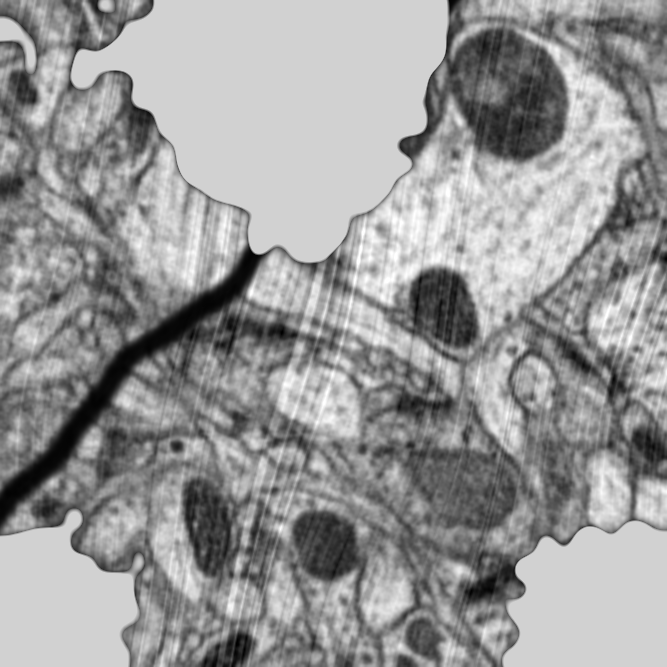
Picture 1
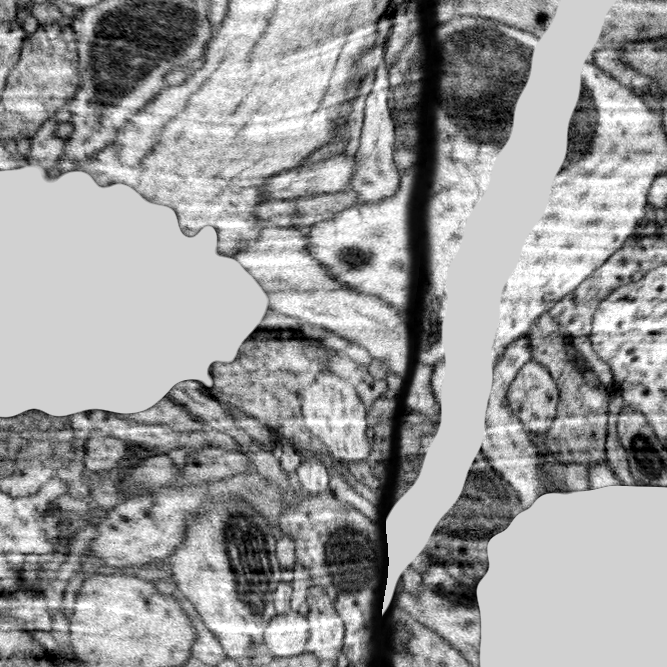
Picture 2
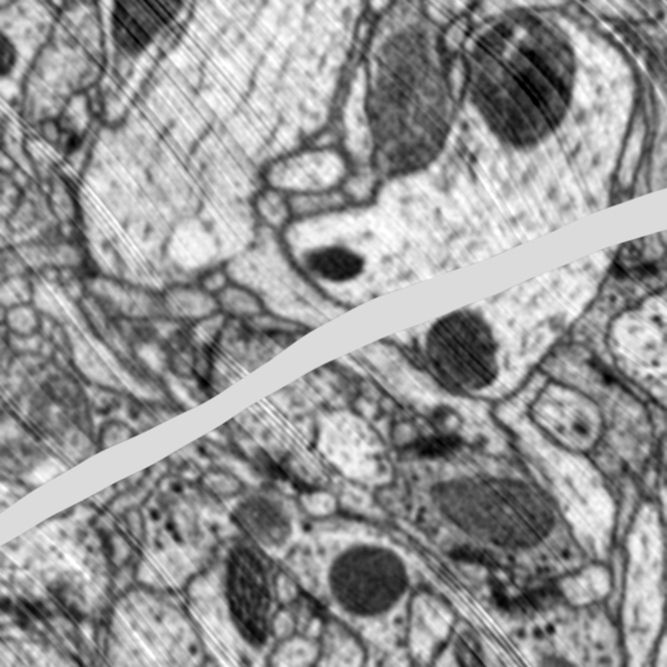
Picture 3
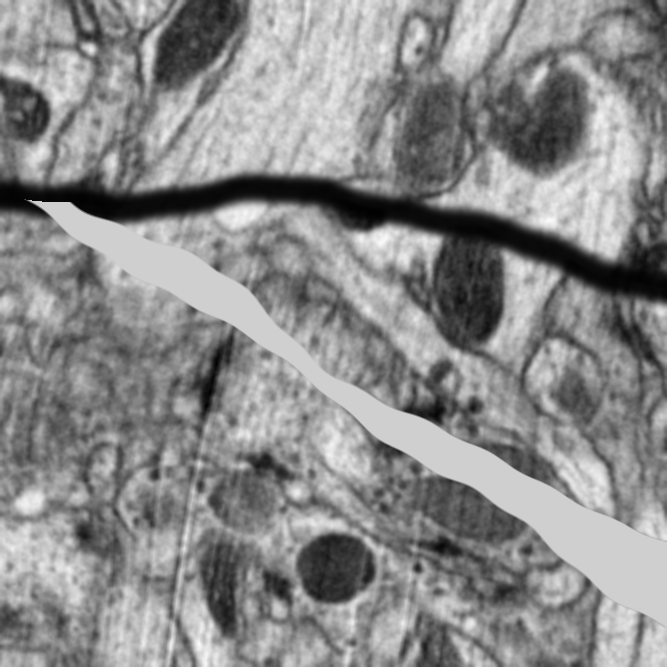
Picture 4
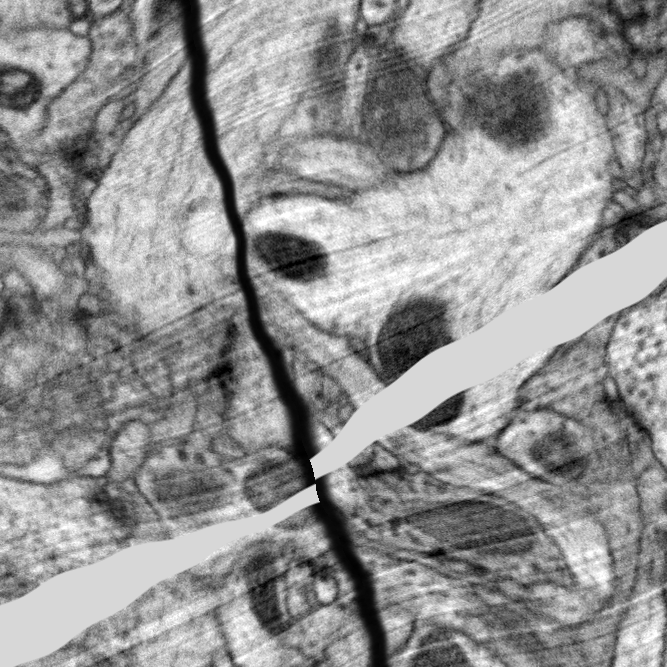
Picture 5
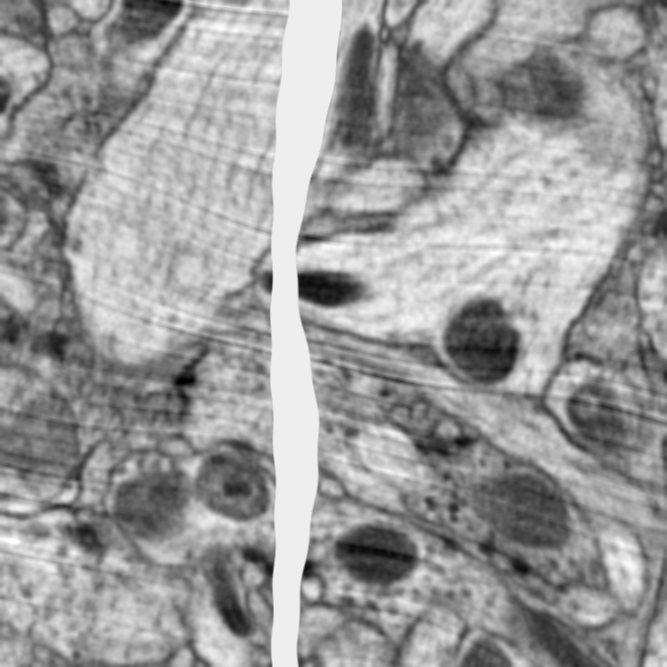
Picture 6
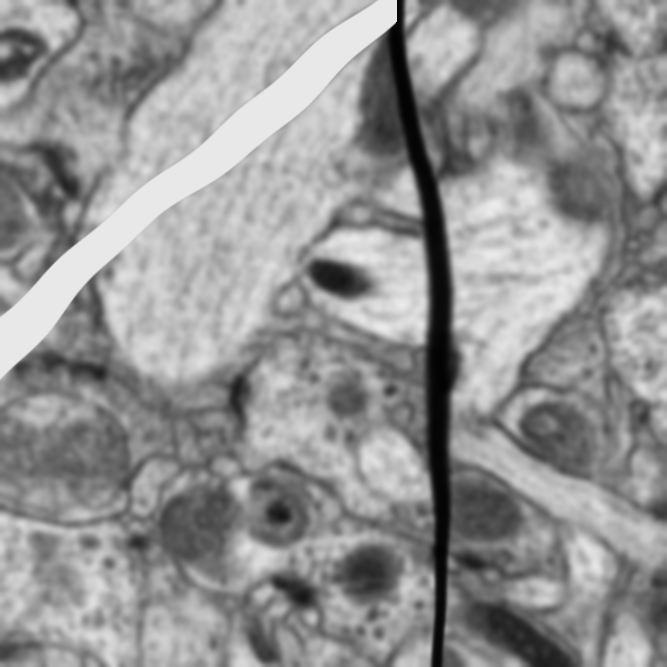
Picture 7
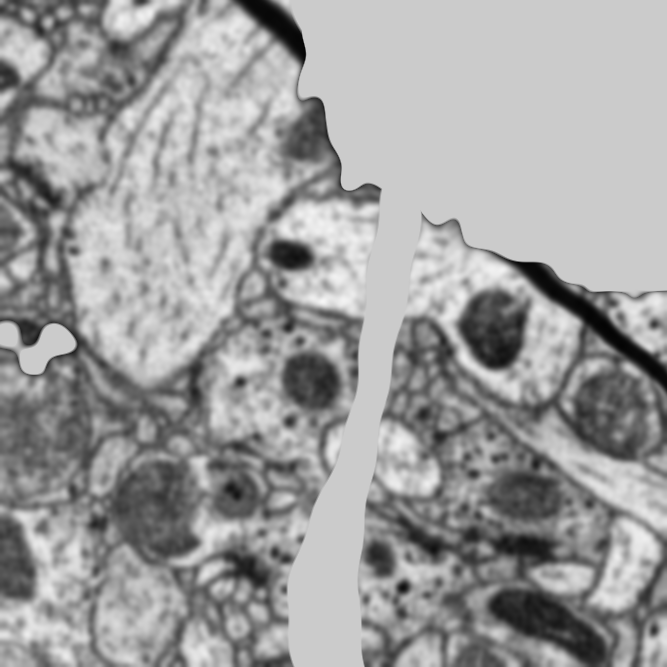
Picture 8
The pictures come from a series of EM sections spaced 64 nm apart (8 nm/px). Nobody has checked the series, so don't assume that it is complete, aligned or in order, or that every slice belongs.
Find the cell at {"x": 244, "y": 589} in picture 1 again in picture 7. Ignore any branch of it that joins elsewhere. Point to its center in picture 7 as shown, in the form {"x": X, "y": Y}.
{"x": 323, "y": 654}

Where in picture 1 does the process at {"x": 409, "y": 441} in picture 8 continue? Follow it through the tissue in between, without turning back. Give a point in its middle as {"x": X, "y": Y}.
{"x": 315, "y": 393}

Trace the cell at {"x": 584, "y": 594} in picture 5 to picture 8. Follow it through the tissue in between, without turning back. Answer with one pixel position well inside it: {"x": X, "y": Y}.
{"x": 568, "y": 577}

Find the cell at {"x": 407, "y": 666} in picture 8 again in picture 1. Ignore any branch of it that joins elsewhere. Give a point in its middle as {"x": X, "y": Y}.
{"x": 389, "y": 591}

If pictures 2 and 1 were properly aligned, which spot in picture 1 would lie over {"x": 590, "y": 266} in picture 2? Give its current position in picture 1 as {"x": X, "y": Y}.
{"x": 571, "y": 258}

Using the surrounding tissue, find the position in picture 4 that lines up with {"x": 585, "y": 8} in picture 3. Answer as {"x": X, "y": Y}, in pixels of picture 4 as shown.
{"x": 601, "y": 40}

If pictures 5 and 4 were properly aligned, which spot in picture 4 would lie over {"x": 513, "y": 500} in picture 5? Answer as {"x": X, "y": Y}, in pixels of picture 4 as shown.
{"x": 530, "y": 444}

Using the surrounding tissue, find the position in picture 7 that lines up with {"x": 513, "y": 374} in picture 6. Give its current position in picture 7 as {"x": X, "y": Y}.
{"x": 455, "y": 389}

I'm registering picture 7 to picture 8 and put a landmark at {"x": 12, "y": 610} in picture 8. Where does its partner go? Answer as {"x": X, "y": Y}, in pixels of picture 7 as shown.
{"x": 64, "y": 615}

